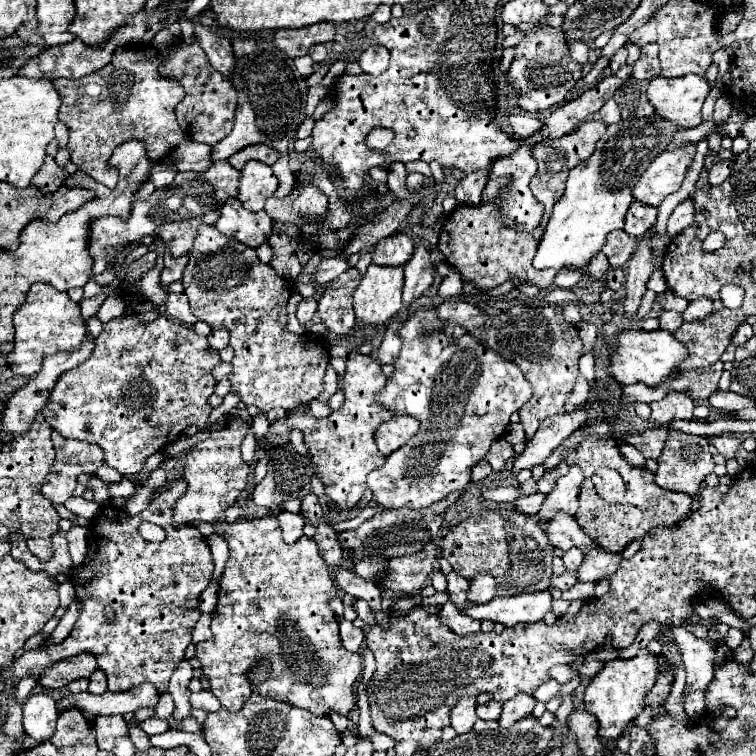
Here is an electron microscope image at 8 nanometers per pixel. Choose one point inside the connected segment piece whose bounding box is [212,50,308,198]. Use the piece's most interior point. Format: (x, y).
(269, 97)

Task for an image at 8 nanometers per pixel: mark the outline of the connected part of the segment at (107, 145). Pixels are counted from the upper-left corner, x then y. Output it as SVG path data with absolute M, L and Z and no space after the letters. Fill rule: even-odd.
M136 46L136 48L118 48L112 62L104 68L78 78L78 80L54 80L56 90L62 96L62 106L59 109L59 120L62 120L69 129L68 152L70 160L84 170L94 180L106 184L108 188L114 188L118 182L118 170L108 166L108 160L116 146L128 142L128 140L140 140L146 144L146 152L152 152L152 162L168 156L180 140L184 140L184 132L180 132L176 118L174 118L174 106L184 98L184 88L180 82L170 80L158 72L164 56L154 46Z

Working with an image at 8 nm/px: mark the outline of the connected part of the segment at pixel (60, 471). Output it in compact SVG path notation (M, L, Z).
M56 430L52 432L56 458L40 492L54 504L64 504L77 486L78 474L96 474L104 464L104 450L90 442L64 440Z

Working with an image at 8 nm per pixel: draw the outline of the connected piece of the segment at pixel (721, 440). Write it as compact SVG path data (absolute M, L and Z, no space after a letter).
M722 434L718 438L710 438L710 444L716 446L716 450L724 456L724 458L736 458L736 452L742 448L740 438L732 438L730 434Z

